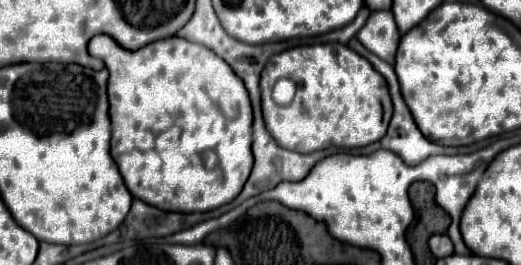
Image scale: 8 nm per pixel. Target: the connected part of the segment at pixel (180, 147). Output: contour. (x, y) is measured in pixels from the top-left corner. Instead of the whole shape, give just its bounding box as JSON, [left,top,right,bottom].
[88,35,254,213]

